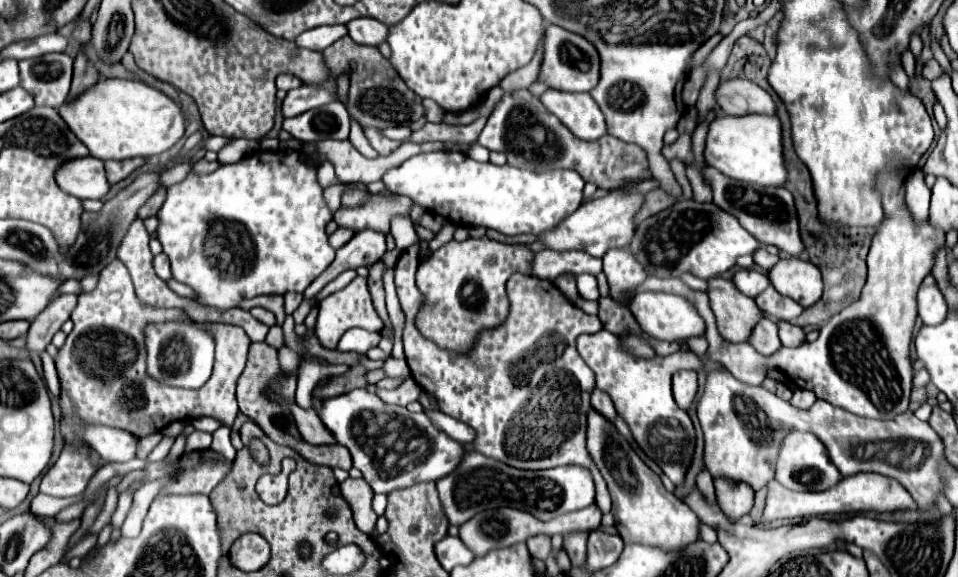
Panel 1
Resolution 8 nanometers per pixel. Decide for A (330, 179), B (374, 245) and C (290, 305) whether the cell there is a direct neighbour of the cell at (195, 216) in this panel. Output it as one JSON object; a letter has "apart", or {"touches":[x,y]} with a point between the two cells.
{"A":{"touches":[317,178]},"B":{"touches":[322,272]},"C":{"touches":[293,292]}}

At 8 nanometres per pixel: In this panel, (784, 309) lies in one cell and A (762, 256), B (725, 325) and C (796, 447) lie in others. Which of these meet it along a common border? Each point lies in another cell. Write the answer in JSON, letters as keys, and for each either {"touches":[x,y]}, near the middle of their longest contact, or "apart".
{"A":"apart","B":{"touches":[758,306]},"C":"apart"}

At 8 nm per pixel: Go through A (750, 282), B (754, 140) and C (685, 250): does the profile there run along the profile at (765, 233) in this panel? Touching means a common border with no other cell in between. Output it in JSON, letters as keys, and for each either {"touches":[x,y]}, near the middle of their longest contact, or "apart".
{"A":"apart","B":{"touches":[742,180]},"C":{"touches":[739,222]}}

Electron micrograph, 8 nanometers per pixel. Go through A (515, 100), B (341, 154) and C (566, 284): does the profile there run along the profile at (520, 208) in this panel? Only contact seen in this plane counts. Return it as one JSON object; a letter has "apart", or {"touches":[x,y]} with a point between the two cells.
{"A":{"touches":[548,170]},"B":{"touches":[409,158]},"C":"apart"}

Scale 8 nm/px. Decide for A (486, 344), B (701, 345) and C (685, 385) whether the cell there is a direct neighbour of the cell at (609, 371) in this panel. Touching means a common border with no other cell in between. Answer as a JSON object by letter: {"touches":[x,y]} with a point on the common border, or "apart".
{"A":{"touches":[583,358]},"B":{"touches":[692,351]},"C":{"touches":[672,388]}}

